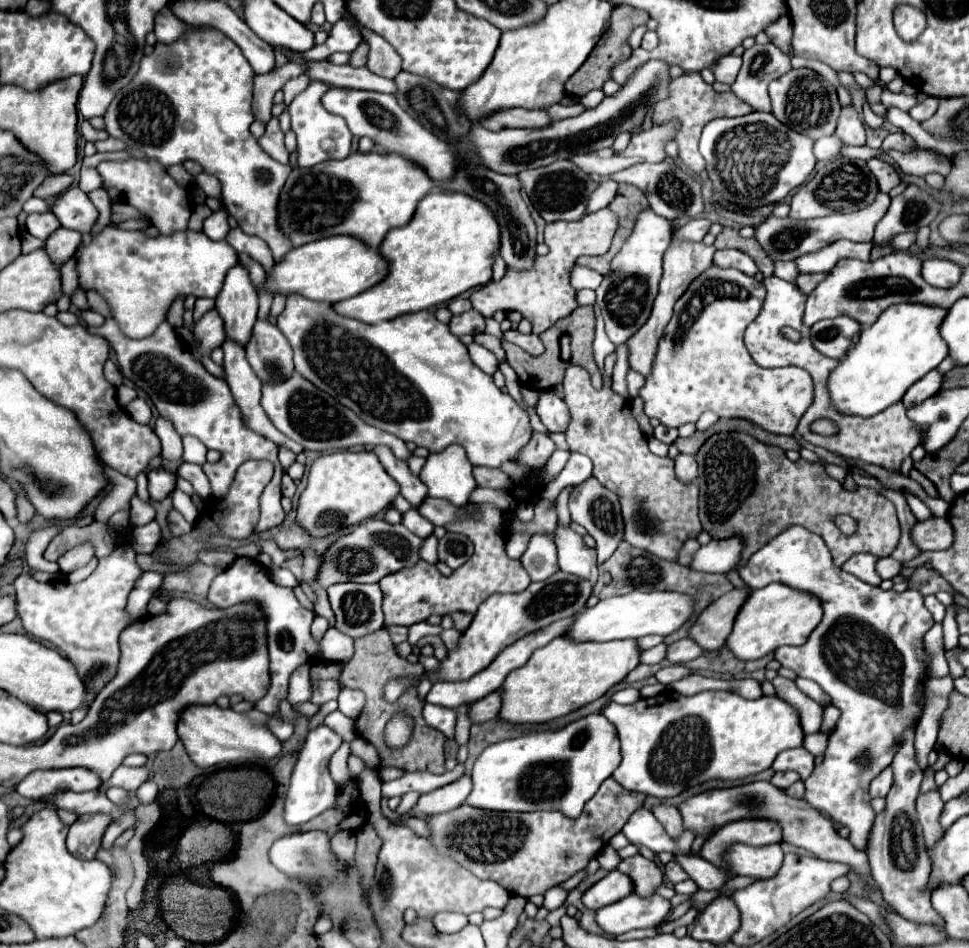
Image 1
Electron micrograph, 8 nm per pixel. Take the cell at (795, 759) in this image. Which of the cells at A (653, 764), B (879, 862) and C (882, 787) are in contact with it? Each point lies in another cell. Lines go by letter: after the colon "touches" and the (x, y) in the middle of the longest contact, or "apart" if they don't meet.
A: touches (783, 751)
B: apart
C: apart

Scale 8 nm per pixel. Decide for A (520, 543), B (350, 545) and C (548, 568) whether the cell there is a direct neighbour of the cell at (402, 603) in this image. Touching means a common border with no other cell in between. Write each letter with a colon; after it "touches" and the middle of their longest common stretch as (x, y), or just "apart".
A: touches (506, 552)
B: touches (400, 570)
C: touches (525, 570)

